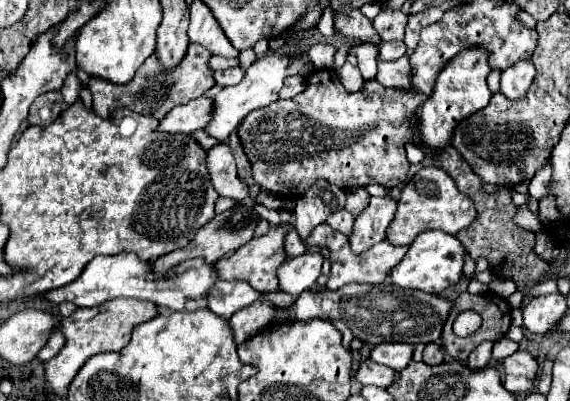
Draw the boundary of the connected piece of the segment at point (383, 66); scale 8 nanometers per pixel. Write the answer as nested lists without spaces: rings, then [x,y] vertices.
[[[403,55],[397,61],[379,61],[375,79],[385,87],[405,87],[409,91],[409,87],[413,87],[411,77],[413,75],[409,71],[409,57]]]

